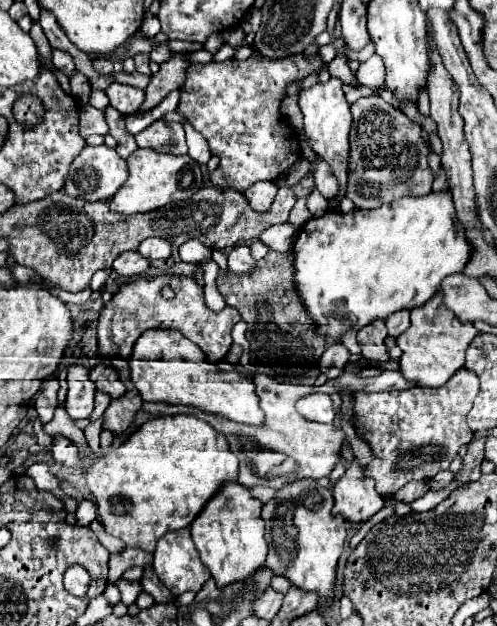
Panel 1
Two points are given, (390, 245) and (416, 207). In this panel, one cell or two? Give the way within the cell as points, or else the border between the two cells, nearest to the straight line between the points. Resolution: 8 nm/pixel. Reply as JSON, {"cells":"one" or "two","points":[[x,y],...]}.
{"cells":"one","points":[[390,240]]}

